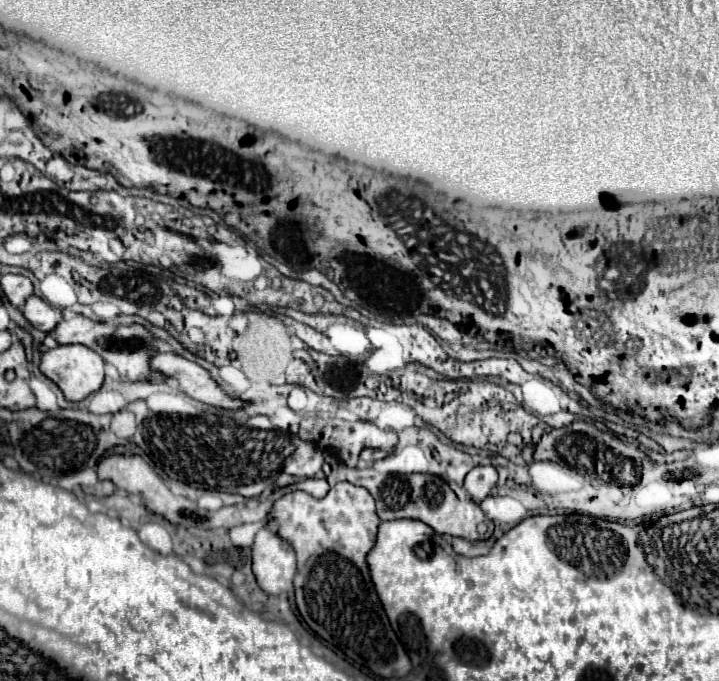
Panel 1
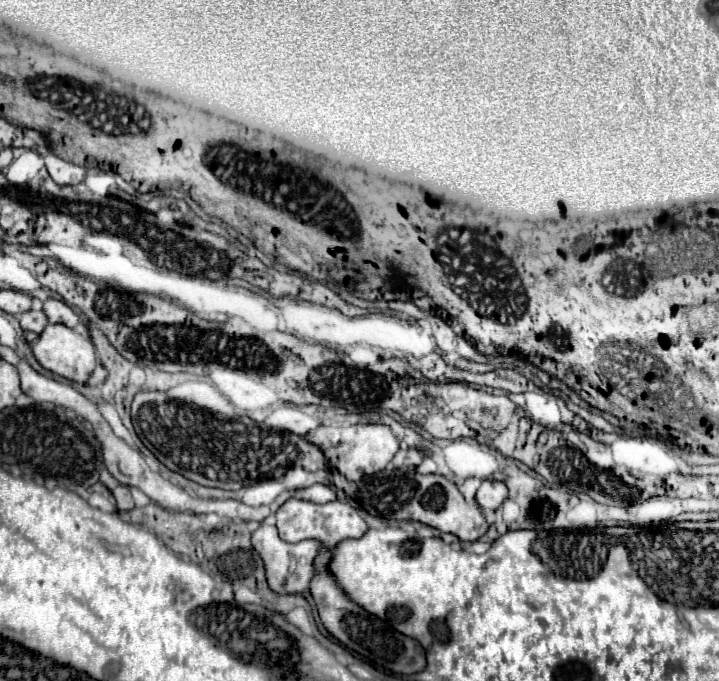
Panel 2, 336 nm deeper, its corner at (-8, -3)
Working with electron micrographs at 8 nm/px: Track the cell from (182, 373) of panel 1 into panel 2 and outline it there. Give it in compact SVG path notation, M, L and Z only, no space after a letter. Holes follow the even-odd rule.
M46 298L44 300L44 314L48 316L50 324L60 322L60 324L66 324L70 328L80 324L80 318L72 312L72 308L66 306L62 300L56 300L56 298Z

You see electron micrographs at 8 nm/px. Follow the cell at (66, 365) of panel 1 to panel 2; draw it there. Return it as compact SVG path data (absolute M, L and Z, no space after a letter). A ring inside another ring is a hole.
M48 324L48 328L44 328L44 332L38 334L38 338L32 346L32 352L42 368L46 368L62 378L68 378L72 382L86 384L90 378L90 372L96 368L96 352L94 352L92 342L64 324Z

